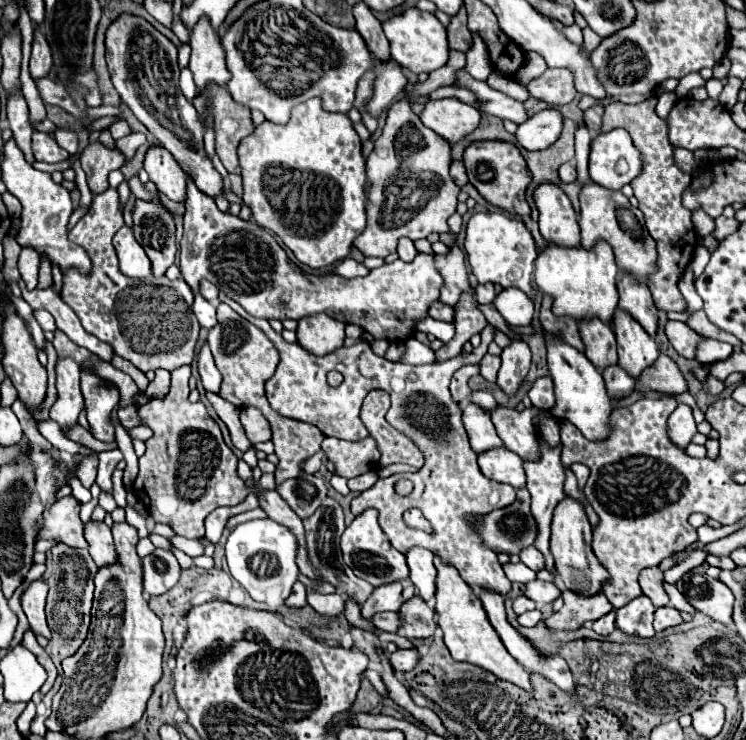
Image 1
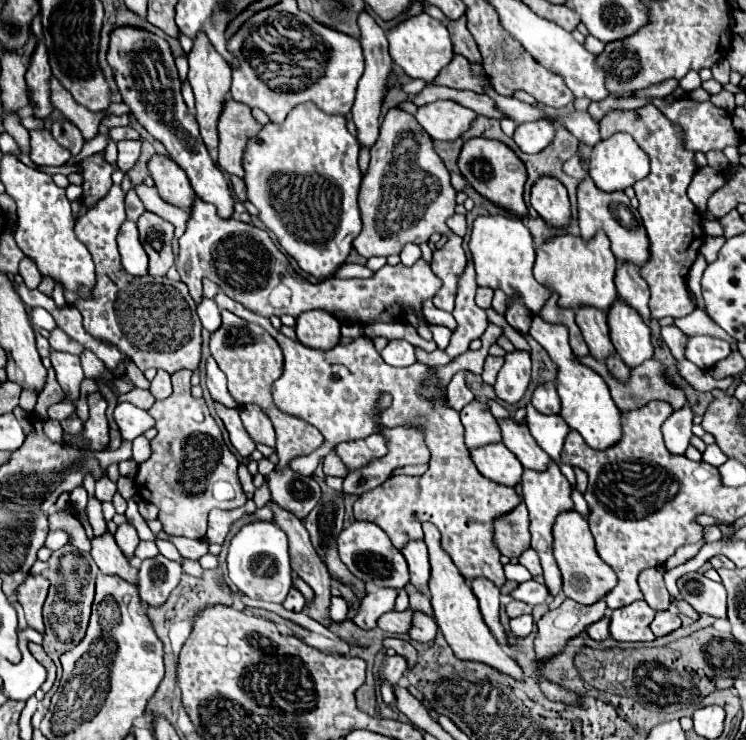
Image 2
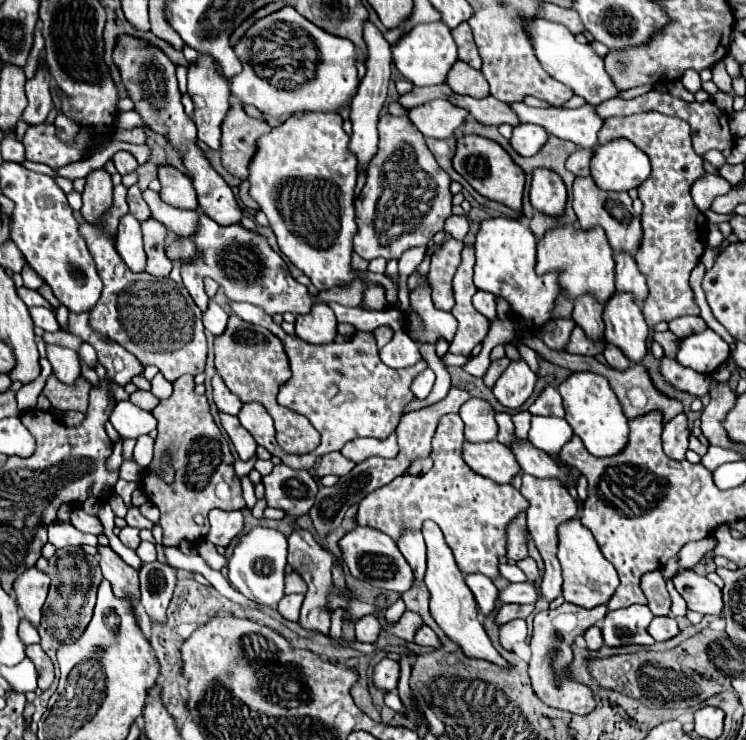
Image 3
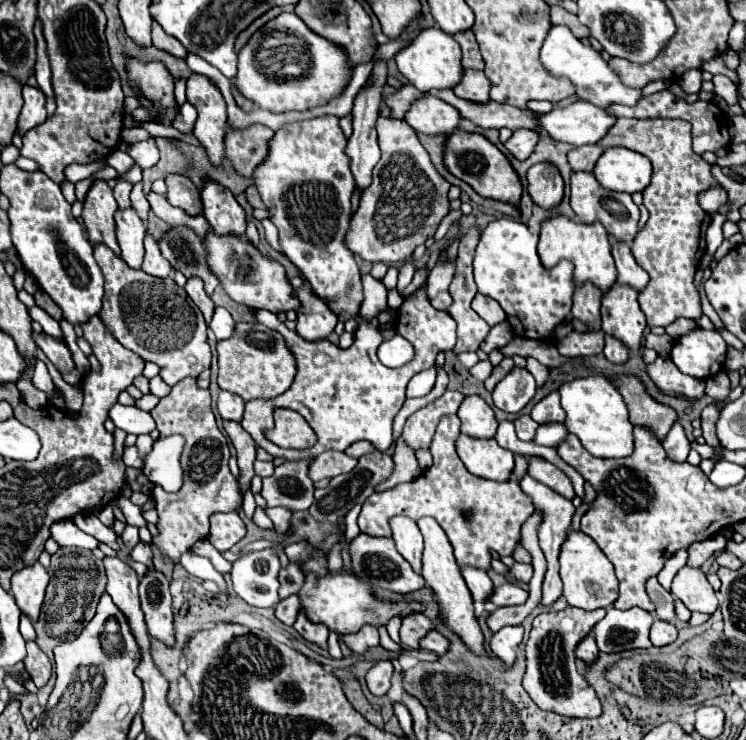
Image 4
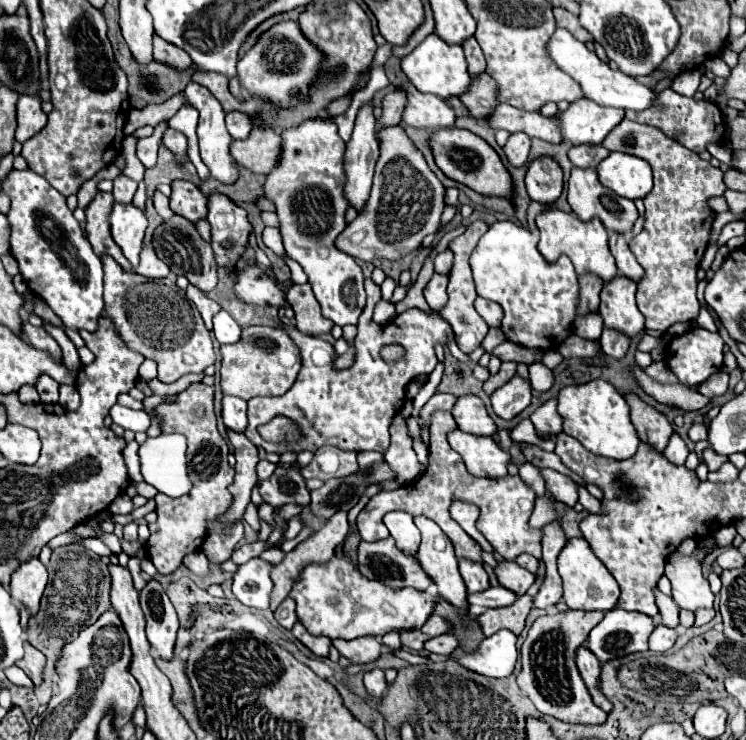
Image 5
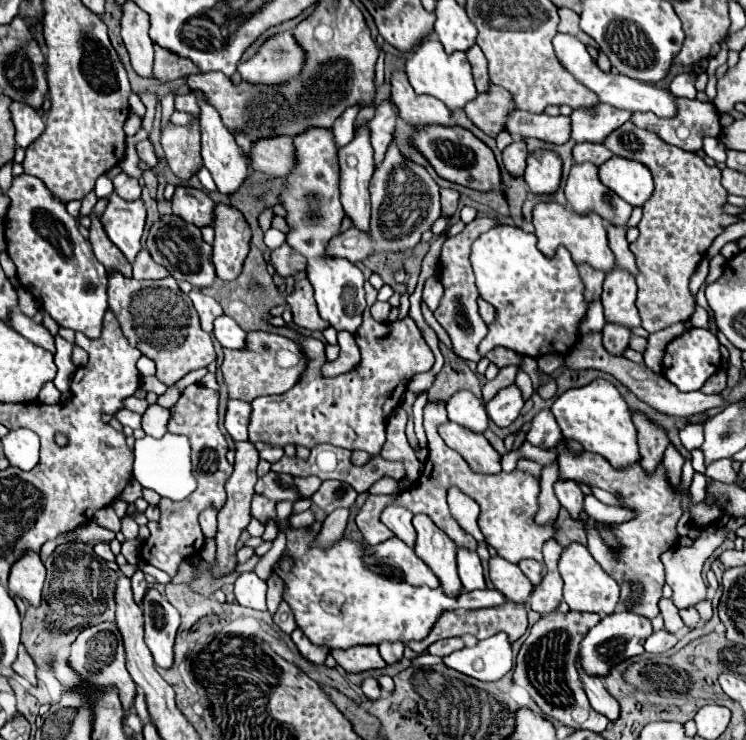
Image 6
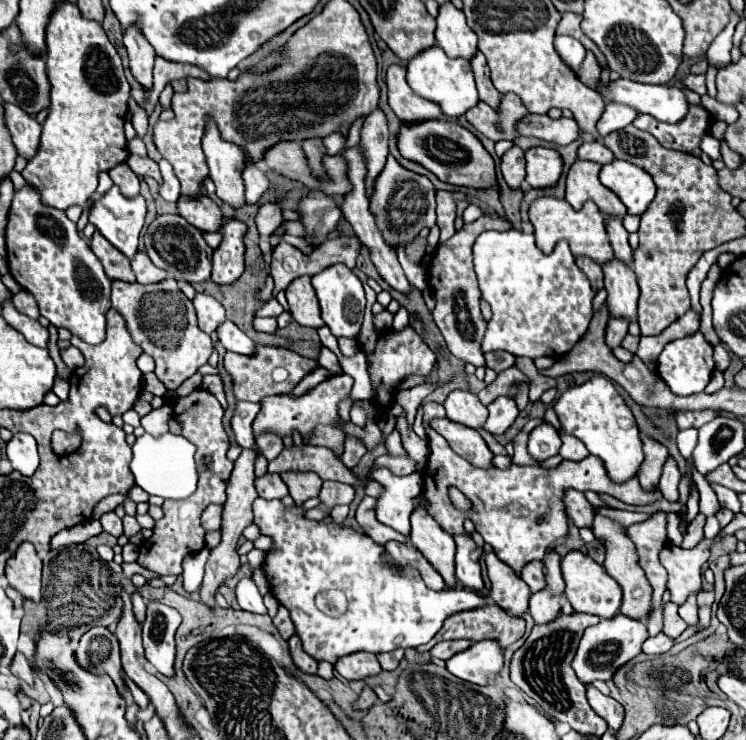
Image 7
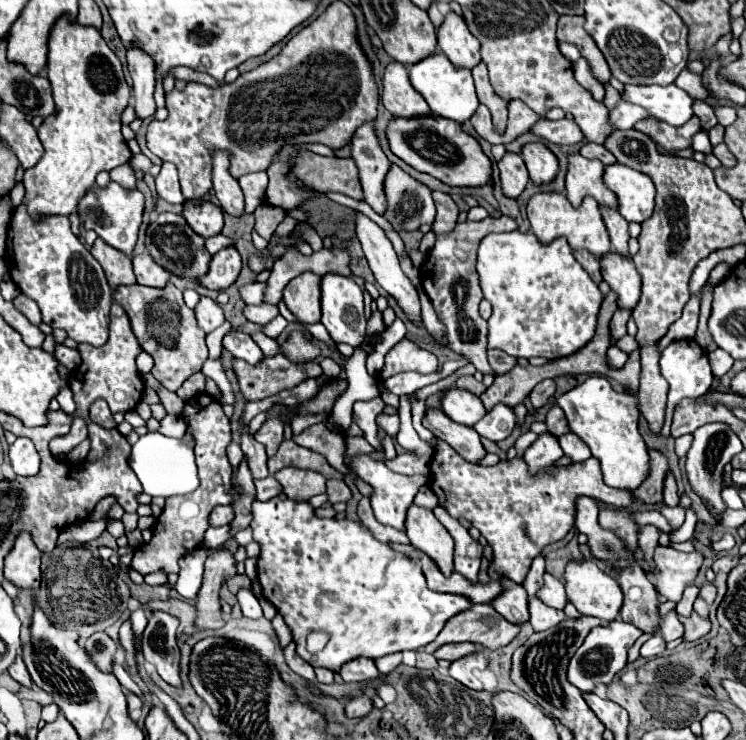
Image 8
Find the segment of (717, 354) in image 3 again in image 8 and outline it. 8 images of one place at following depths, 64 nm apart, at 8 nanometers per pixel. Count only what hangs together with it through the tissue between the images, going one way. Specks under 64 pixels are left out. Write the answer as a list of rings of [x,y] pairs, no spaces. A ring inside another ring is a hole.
[[[676,340],[670,346],[666,346],[662,350],[660,368],[662,368],[662,376],[666,378],[666,382],[669,385],[665,422],[661,430],[661,434],[668,437],[670,436],[674,406],[682,398],[698,398],[698,396],[704,396],[710,390],[714,376],[712,376],[710,364],[708,364],[708,354],[694,340]]]

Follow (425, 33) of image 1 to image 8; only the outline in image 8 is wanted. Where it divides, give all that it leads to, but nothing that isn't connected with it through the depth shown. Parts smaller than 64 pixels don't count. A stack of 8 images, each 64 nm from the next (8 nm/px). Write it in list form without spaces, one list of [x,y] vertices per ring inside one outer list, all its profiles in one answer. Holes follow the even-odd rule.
[[[436,52],[432,58],[424,58],[422,62],[416,62],[414,66],[410,66],[410,82],[424,96],[432,114],[450,118],[458,124],[464,124],[466,120],[470,120],[480,104],[476,98],[472,74],[468,70],[456,70],[452,62],[448,62],[448,58],[444,58],[444,54],[440,52]]]

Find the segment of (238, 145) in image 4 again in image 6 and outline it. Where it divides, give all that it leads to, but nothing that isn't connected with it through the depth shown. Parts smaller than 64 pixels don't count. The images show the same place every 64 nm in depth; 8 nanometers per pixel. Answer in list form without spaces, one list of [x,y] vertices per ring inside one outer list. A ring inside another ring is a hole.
[[[280,136],[252,144],[252,168],[270,176],[288,176],[296,166],[292,138]]]

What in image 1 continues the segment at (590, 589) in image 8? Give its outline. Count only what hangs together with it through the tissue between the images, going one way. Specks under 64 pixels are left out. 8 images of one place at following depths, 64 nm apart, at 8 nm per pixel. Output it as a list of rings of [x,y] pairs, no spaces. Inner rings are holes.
[[[566,498],[564,502],[560,502],[560,506],[556,506],[556,514],[552,520],[550,552],[556,560],[556,572],[562,578],[564,586],[580,596],[594,596],[602,592],[602,586],[610,580],[608,570],[592,552],[592,526],[584,514],[584,508],[572,498]]]

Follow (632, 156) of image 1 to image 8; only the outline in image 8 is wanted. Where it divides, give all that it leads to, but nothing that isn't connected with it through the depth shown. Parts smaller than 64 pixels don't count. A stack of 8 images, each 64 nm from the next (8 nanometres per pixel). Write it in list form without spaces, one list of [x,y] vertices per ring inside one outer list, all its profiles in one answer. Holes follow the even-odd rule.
[[[624,164],[606,166],[604,184],[618,198],[618,212],[628,222],[642,224],[654,212],[654,186],[646,174],[632,170]]]

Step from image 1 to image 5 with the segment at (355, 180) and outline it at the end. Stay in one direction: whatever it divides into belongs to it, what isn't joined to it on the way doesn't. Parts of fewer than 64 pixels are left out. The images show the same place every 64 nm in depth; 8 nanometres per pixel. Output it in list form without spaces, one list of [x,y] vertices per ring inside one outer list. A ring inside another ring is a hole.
[[[306,120],[296,128],[282,130],[282,156],[280,164],[266,178],[266,198],[276,204],[276,214],[280,218],[280,232],[284,238],[286,254],[296,260],[304,272],[308,274],[308,282],[314,290],[316,300],[320,302],[324,318],[332,320],[336,326],[358,324],[358,318],[366,306],[364,292],[364,274],[356,260],[340,250],[336,250],[334,240],[346,228],[344,214],[348,210],[348,202],[344,202],[344,142],[336,132],[334,120]]]

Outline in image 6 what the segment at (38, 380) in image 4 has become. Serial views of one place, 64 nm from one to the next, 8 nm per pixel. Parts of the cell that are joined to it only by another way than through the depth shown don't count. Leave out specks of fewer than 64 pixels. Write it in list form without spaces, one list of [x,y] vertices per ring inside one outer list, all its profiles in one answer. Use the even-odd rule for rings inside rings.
[[[48,382],[44,388],[42,388],[42,392],[40,392],[38,397],[38,402],[42,404],[56,404],[60,402],[61,394],[54,388],[54,384],[52,382]]]

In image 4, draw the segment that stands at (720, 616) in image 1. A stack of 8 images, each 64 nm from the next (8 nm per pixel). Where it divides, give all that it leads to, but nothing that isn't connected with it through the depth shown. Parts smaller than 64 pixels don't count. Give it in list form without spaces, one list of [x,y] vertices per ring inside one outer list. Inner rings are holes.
[[[682,566],[672,580],[672,594],[682,600],[690,612],[712,614],[718,608],[718,598],[706,580],[704,572],[694,566]]]

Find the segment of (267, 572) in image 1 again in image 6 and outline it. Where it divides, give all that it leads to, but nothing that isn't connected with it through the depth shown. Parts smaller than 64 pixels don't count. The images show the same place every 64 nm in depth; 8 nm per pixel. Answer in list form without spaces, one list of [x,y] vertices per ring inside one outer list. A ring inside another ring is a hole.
[[[244,572],[234,584],[234,594],[240,606],[266,610],[266,582],[262,582],[256,572]]]

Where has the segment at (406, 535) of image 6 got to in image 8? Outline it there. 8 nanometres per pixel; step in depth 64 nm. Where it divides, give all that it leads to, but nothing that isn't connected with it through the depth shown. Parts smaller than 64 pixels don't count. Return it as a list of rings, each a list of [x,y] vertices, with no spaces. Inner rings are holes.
[[[356,454],[348,460],[348,466],[350,470],[354,470],[366,484],[372,486],[372,494],[370,494],[370,504],[372,504],[372,510],[374,510],[374,516],[382,522],[382,524],[388,524],[392,528],[398,528],[398,530],[404,530],[404,514],[408,510],[408,506],[412,504],[416,492],[420,490],[422,484],[426,484],[426,478],[420,476],[420,478],[412,478],[412,476],[402,476],[402,474],[396,474],[392,472],[384,460],[374,460],[370,458],[368,454]]]

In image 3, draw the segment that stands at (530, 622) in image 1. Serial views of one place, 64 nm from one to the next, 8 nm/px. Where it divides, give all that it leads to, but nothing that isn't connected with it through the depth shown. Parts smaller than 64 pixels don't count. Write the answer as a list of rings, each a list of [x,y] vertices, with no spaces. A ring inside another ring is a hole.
[[[512,620],[512,622],[508,622],[508,624],[504,624],[504,626],[500,628],[498,642],[500,642],[500,646],[502,646],[504,650],[510,652],[512,646],[514,646],[516,642],[524,642],[526,636],[528,636],[528,632],[526,632],[526,622],[524,622],[524,620]]]

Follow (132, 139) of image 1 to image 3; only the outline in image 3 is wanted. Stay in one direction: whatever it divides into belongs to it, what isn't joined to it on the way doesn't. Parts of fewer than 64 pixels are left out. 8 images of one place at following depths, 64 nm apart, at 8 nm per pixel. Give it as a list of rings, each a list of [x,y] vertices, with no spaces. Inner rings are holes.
[[[116,152],[112,156],[112,162],[114,162],[118,174],[122,174],[122,176],[128,174],[128,172],[134,172],[138,168],[138,162],[136,162],[136,158],[130,152]]]

